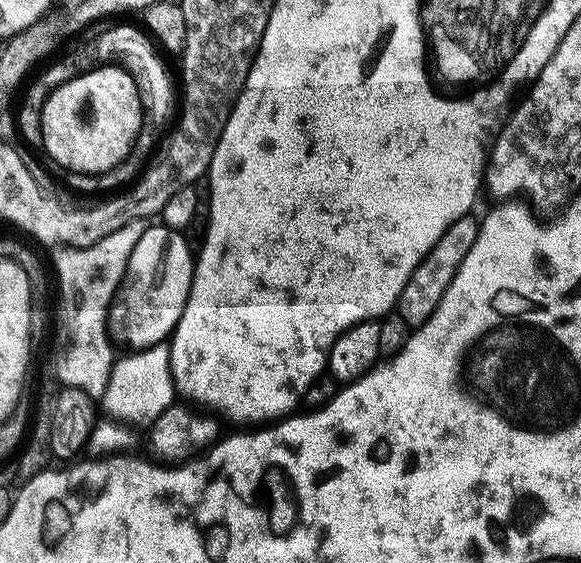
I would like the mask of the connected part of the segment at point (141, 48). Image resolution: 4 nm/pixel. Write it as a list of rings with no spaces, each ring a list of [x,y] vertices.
[[[127,21],[120,23],[123,23],[120,27],[111,27],[108,31],[101,32],[96,37],[95,44],[92,47],[79,47],[76,51],[69,52],[68,55],[60,54],[58,58],[48,62],[38,72],[39,76],[41,76],[41,81],[37,81],[37,85],[29,85],[26,88],[27,96],[24,97],[23,104],[19,107],[19,131],[29,142],[35,144],[40,142],[39,122],[43,112],[43,103],[53,93],[53,89],[65,85],[65,81],[83,74],[84,71],[92,71],[97,65],[115,64],[122,67],[124,71],[129,72],[137,87],[149,87],[149,91],[142,91],[139,95],[141,101],[145,101],[145,126],[143,132],[151,135],[154,143],[158,144],[160,142],[161,132],[164,130],[163,122],[170,115],[172,118],[173,108],[177,103],[176,92],[175,95],[171,92],[171,75],[167,72],[166,65],[159,60],[160,52],[157,50],[151,35],[139,27],[139,31],[135,27],[130,27]]]

